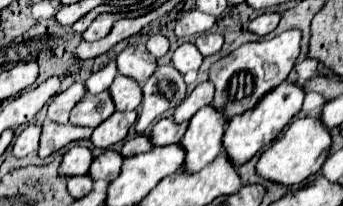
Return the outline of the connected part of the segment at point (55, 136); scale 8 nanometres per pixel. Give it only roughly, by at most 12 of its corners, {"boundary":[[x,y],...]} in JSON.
{"boundary":[[44,121],[38,155],[82,139],[90,139],[90,127],[58,125]]}

